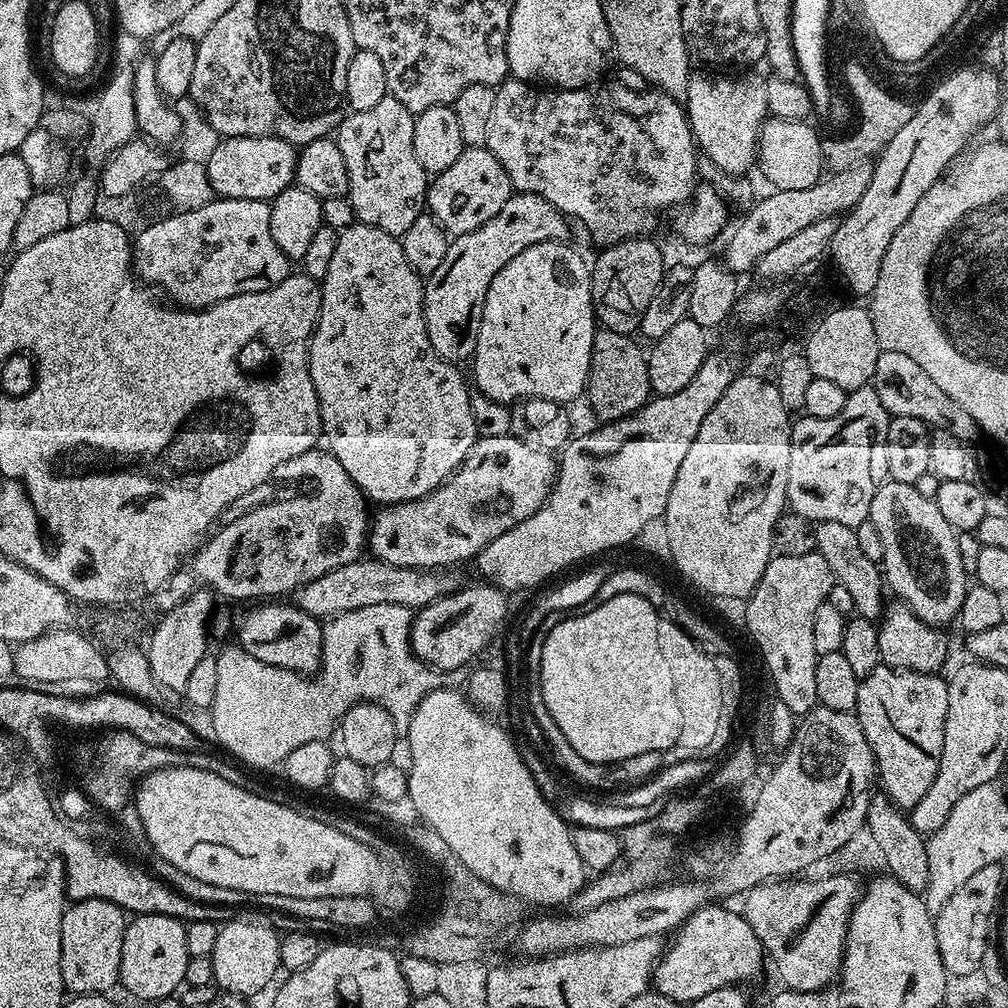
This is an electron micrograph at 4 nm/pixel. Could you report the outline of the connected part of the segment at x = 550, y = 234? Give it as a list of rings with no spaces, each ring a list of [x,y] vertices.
[[[516,192],[506,206],[490,218],[490,222],[482,222],[478,230],[470,230],[449,243],[446,258],[442,258],[438,270],[427,276],[424,285],[426,334],[430,338],[430,346],[434,346],[441,358],[454,365],[459,365],[460,360],[471,361],[476,354],[486,290],[490,290],[494,274],[498,274],[510,258],[518,258],[518,254],[530,246],[547,240],[563,241],[567,237],[564,236],[568,232],[567,226],[564,215],[550,206],[546,198],[529,192]]]

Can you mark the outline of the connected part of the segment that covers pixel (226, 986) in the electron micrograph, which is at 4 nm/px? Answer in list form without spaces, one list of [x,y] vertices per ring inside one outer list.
[[[232,918],[221,923],[218,943],[212,951],[215,987],[241,998],[258,995],[275,978],[276,972],[281,971],[278,958],[280,937],[279,931],[275,932],[264,924],[255,924],[252,920]]]

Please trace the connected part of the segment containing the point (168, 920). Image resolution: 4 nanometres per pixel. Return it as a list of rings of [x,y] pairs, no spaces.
[[[147,912],[145,916],[132,916],[124,926],[119,987],[121,989],[124,987],[130,995],[137,996],[140,1000],[164,1000],[172,991],[175,993],[184,984],[189,958],[184,925],[183,920],[175,920],[172,916],[163,916],[158,913]]]

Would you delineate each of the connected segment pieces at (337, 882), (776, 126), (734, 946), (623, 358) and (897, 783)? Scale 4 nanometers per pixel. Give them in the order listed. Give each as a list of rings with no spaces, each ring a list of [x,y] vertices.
[[[159,768],[147,773],[139,781],[134,792],[137,812],[144,827],[145,838],[154,849],[155,855],[166,858],[166,862],[178,866],[186,874],[191,874],[201,882],[210,882],[210,886],[226,886],[226,890],[242,890],[250,894],[282,894],[286,898],[330,898],[331,896],[367,896],[370,890],[372,868],[376,868],[376,860],[372,860],[372,851],[362,842],[354,842],[350,834],[341,834],[334,826],[326,826],[326,822],[318,822],[314,818],[306,818],[299,807],[292,808],[291,803],[279,804],[273,800],[254,794],[251,788],[234,786],[234,782],[226,782],[226,778],[218,778],[205,768]]]
[[[772,116],[761,126],[758,169],[776,190],[806,190],[806,186],[814,186],[825,171],[824,145],[811,123],[802,120],[783,120]]]
[[[709,902],[697,910],[689,920],[681,924],[675,933],[673,944],[667,945],[666,951],[656,964],[654,973],[655,991],[662,993],[666,998],[676,1000],[681,1006],[691,1005],[693,1000],[702,998],[702,994],[710,994],[710,990],[718,990],[729,986],[740,986],[751,976],[756,976],[766,964],[766,953],[760,943],[758,934],[744,920],[739,911],[731,912],[728,908],[720,908],[719,903]]]
[[[601,327],[594,334],[594,346],[590,354],[590,370],[586,401],[597,416],[597,421],[621,420],[634,414],[648,403],[652,387],[648,377],[648,357],[645,349],[639,348],[626,332],[615,332]]]
[[[879,667],[858,686],[855,718],[876,755],[878,784],[897,808],[910,810],[930,790],[942,758],[944,723],[948,717],[948,680],[930,672],[902,672]]]

